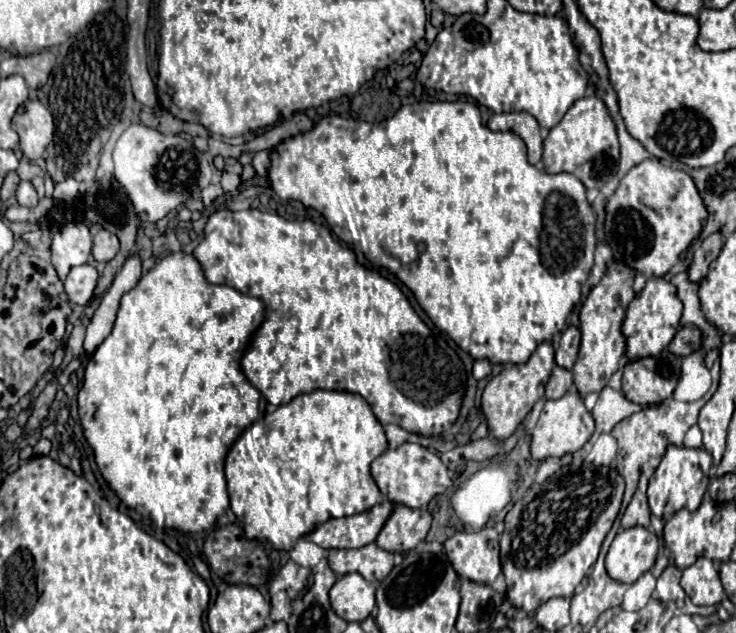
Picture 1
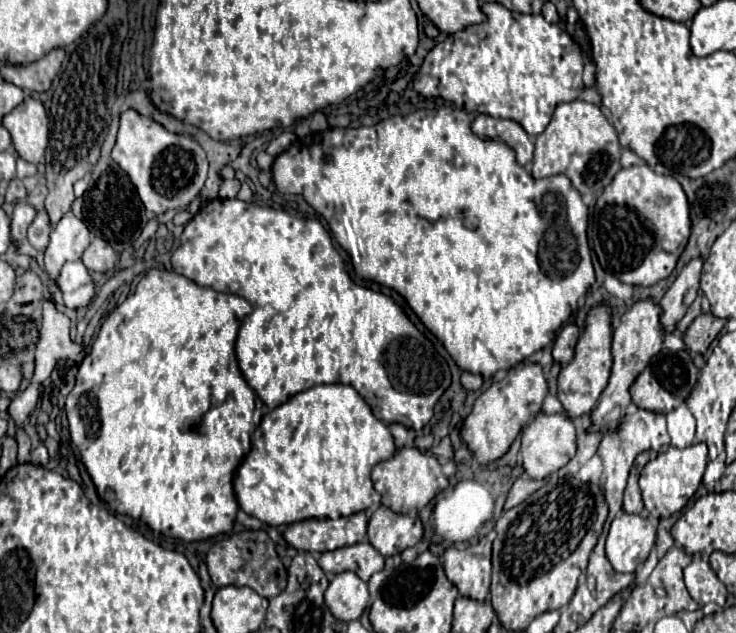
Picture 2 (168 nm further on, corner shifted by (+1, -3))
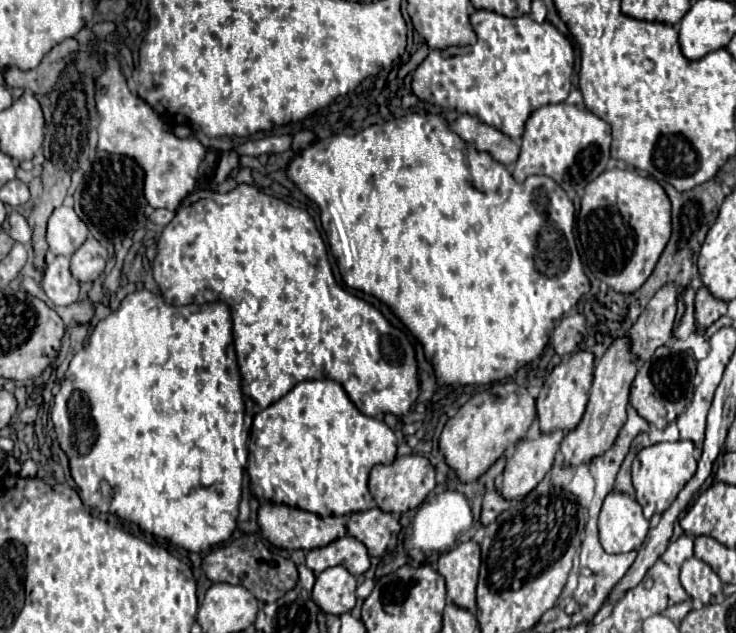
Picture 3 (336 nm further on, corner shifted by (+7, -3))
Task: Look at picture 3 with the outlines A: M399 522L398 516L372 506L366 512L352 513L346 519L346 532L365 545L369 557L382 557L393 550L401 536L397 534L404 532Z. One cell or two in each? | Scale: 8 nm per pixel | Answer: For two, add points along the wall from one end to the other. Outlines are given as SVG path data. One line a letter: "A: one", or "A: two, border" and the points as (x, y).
A: one

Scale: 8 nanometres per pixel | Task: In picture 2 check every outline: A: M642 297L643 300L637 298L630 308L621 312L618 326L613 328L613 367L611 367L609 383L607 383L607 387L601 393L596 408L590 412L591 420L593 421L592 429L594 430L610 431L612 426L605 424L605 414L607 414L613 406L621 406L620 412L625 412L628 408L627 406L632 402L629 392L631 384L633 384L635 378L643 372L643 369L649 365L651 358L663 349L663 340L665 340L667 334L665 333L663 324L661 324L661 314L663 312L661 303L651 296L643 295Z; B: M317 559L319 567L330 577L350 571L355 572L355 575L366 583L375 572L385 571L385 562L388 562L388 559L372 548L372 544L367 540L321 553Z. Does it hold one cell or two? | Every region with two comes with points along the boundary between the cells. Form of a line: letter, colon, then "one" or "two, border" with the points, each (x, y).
A: one
B: one

